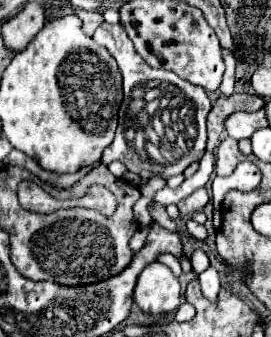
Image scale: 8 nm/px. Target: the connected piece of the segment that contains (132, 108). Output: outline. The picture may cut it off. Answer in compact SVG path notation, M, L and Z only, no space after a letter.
M102 22L94 32L96 44L104 46L118 62L124 78L124 100L118 112L118 130L114 142L104 150L102 162L122 162L140 178L170 178L182 174L192 162L204 156L206 148L206 116L212 108L204 88L194 86L174 72L148 66L134 50L130 38L120 24Z

